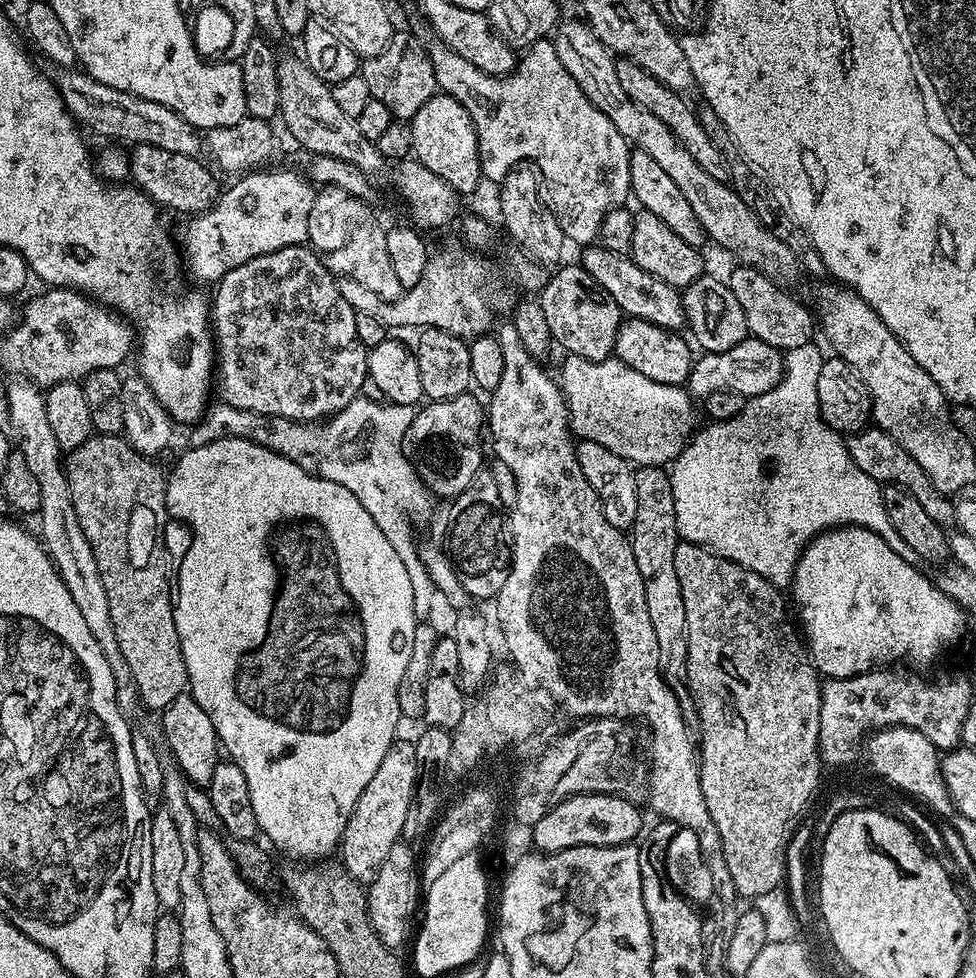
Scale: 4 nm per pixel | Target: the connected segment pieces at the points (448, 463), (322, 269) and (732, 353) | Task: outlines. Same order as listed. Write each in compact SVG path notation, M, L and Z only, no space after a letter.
M467 391L449 400L425 403L417 411L414 422L410 422L407 447L414 456L416 451L416 471L424 479L429 492L437 497L461 496L482 470L483 464L480 463L484 460L484 452L480 449L480 431L483 433L486 428L486 408L482 400L480 404L479 395L472 395Z
M295 244L250 258L226 273L215 288L210 316L214 321L218 396L220 392L223 403L267 416L320 422L350 406L352 399L365 391L369 349L354 330L357 312L342 296L337 277L311 247Z
M749 338L725 352L704 352L697 355L693 359L692 373L688 375L686 388L696 398L715 392L737 392L751 398L768 392L782 379L783 374L784 357L780 349L761 340Z

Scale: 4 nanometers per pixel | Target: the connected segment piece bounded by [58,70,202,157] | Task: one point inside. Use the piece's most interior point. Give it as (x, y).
(118, 114)

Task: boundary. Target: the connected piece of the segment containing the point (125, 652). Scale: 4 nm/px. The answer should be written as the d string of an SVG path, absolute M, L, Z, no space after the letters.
M93 434L82 446L78 446L74 451L67 453L66 471L68 474L68 485L72 491L72 501L74 502L74 514L86 534L86 542L90 542L90 550L94 550L94 562L98 562L98 574L102 574L102 587L106 589L106 598L110 601L110 618L114 622L114 634L118 637L118 646L122 650L122 658L126 658L126 666L130 666L130 674L136 683L136 695L139 696L141 705L145 709L156 708L163 710L174 702L174 698L185 695L188 686L188 671L186 662L182 658L182 646L178 642L178 630L174 626L174 588L170 583L170 572L168 576L168 552L164 549L164 523L169 523L168 508L166 502L166 490L168 481L165 469L160 469L156 465L155 459L146 457L138 450L134 450L131 444L124 439L123 435L105 436L103 434Z

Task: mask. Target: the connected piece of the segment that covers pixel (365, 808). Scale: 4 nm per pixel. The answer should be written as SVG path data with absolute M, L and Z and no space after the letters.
M397 739L390 750L386 750L386 758L382 758L366 790L362 790L362 798L358 798L340 839L338 859L360 885L372 883L382 862L386 862L386 854L390 854L390 846L401 843L406 826L406 810L410 810L410 802L416 794L417 779L415 743L411 739Z

